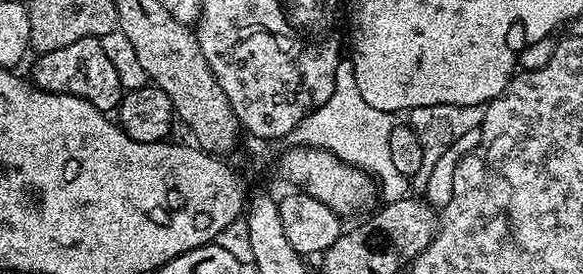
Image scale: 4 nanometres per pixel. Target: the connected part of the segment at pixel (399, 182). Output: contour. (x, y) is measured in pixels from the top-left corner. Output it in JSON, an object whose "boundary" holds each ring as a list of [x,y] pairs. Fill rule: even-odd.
{"boundary":[[[340,58],[335,70],[335,88],[333,97],[325,101],[325,105],[310,111],[291,132],[292,144],[305,147],[318,147],[334,155],[340,163],[347,163],[366,171],[377,184],[378,194],[384,204],[395,203],[406,199],[409,195],[408,176],[397,173],[389,153],[389,133],[393,126],[392,112],[373,109],[365,97],[361,97],[361,89],[357,89],[357,77],[350,58]]]}

